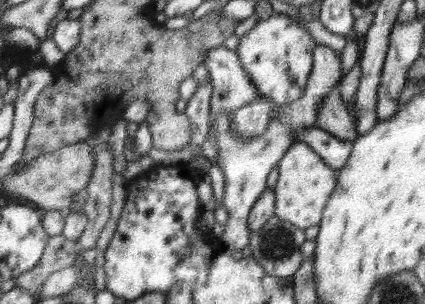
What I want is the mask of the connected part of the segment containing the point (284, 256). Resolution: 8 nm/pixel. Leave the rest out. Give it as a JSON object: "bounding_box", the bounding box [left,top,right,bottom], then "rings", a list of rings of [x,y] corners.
{"bounding_box":[249,215,304,284],"rings":[[[275,215],[266,222],[266,225],[263,225],[249,237],[249,244],[252,247],[251,256],[255,262],[259,263],[268,275],[286,279],[286,284],[291,283],[290,278],[302,265],[304,257],[300,253],[300,246],[304,241],[304,230],[298,229],[292,223]]]}

